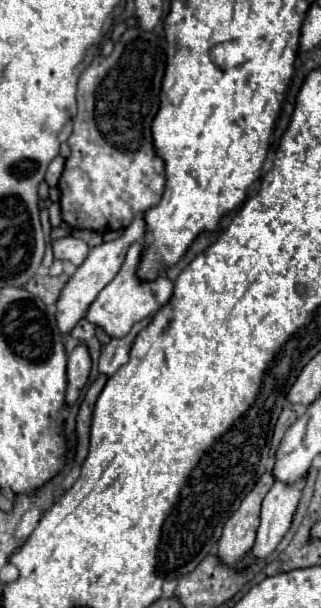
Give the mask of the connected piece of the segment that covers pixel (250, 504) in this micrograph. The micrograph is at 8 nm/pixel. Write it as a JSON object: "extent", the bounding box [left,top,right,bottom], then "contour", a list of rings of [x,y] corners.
{"extent":[218,473,274,565],"contour":[[[264,473],[254,489],[244,497],[238,511],[226,521],[222,537],[218,541],[218,555],[224,559],[224,563],[236,565],[254,545],[256,529],[260,523],[260,505],[264,495],[270,491],[274,483],[272,473]]]}

